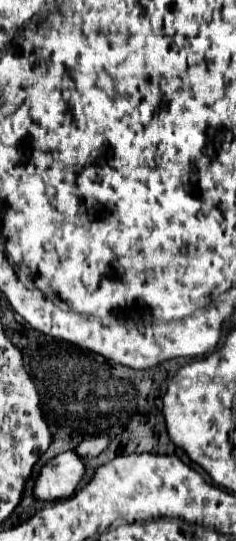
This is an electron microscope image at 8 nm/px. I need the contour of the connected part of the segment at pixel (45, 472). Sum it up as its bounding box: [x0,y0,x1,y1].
[34,452,84,502]

